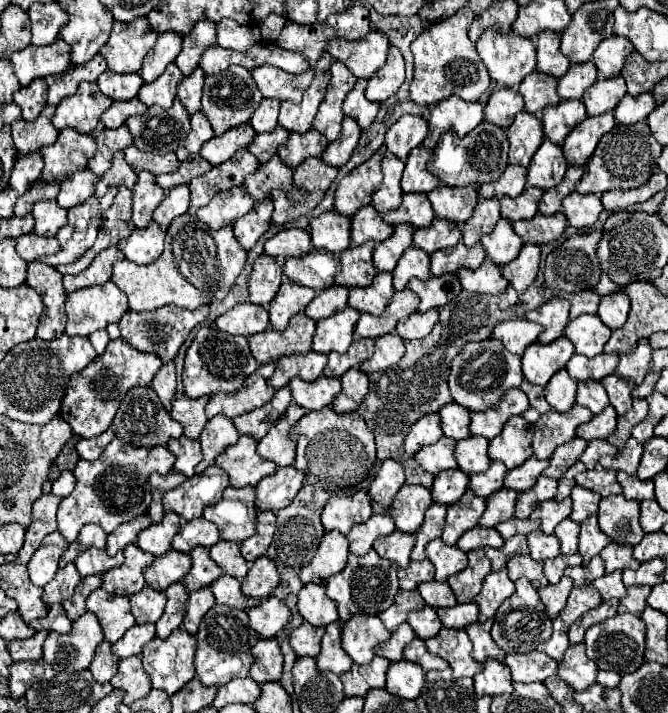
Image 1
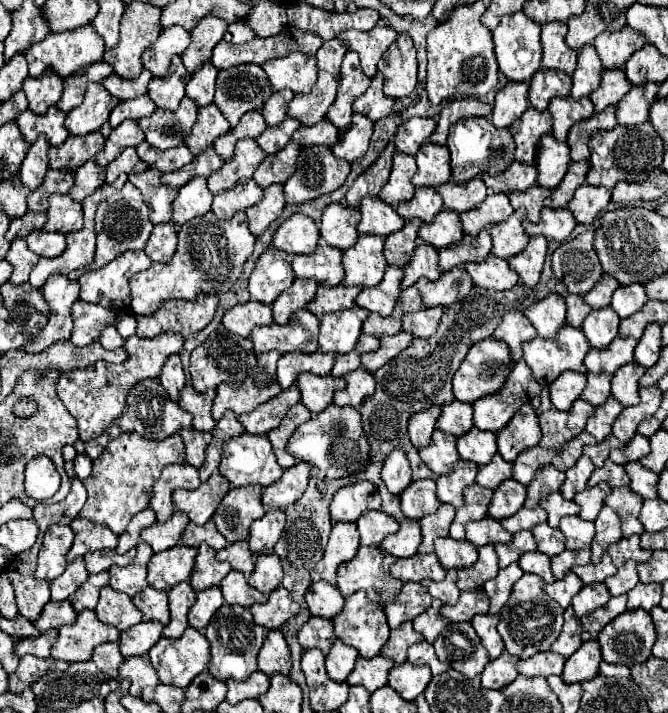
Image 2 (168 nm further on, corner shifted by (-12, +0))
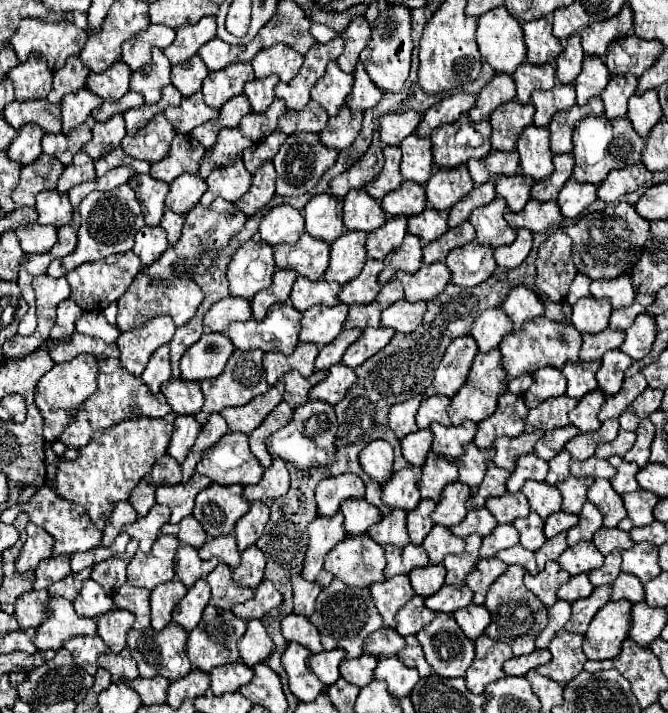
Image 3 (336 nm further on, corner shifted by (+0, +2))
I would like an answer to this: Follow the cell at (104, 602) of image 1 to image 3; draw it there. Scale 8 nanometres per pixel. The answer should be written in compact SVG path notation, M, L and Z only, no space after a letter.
M86 580L78 598L74 600L74 610L84 618L98 618L110 610L116 610L116 604L104 592L104 588L100 588L100 584L96 584L94 580Z

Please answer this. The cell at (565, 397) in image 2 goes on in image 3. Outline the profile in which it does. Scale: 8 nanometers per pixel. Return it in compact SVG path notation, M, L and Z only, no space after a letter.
M550 366L542 368L542 370L534 372L532 378L534 378L534 382L528 388L528 392L524 394L528 408L536 408L544 400L566 392L566 378L564 378L562 370L558 370L558 368L550 368Z

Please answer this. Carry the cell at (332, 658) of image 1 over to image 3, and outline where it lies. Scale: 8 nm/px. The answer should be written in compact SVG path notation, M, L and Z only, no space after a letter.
M336 648L336 650L330 650L330 652L322 650L318 654L312 654L308 664L310 664L310 670L320 678L320 682L330 686L330 684L334 684L340 678L338 664L342 660L344 660L344 650Z

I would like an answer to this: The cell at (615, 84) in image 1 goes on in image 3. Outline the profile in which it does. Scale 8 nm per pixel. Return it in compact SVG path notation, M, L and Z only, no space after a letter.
M586 56L582 64L582 72L578 74L574 88L576 88L576 102L584 106L592 96L600 96L608 86L610 72L606 64L598 56Z

